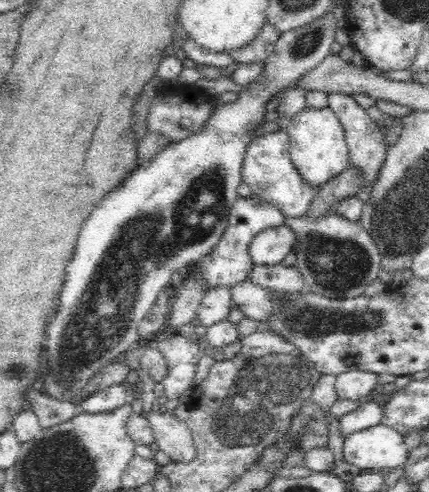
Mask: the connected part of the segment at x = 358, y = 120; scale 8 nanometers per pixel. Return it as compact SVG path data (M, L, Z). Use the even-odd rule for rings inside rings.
M338 92L328 93L327 102L328 107L338 116L343 125L345 140L349 147L349 163L362 169L364 184L372 186L377 181L387 152L382 127L368 115L366 110L351 95Z

